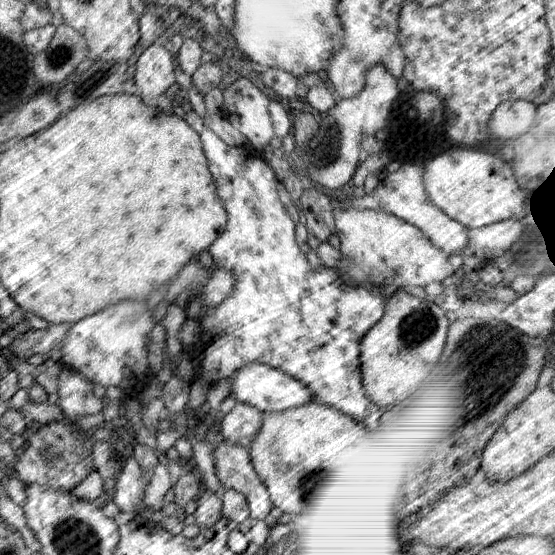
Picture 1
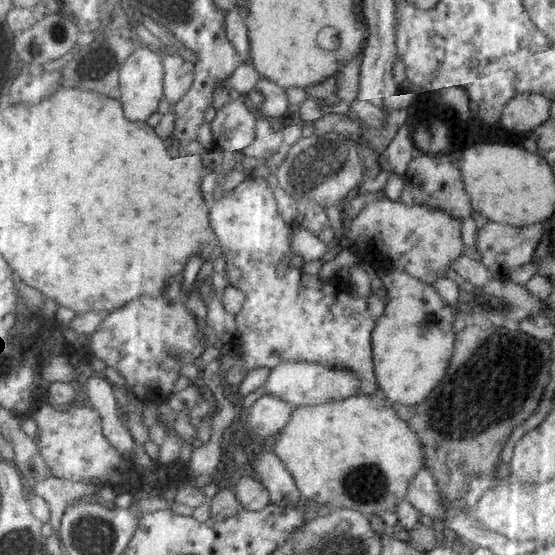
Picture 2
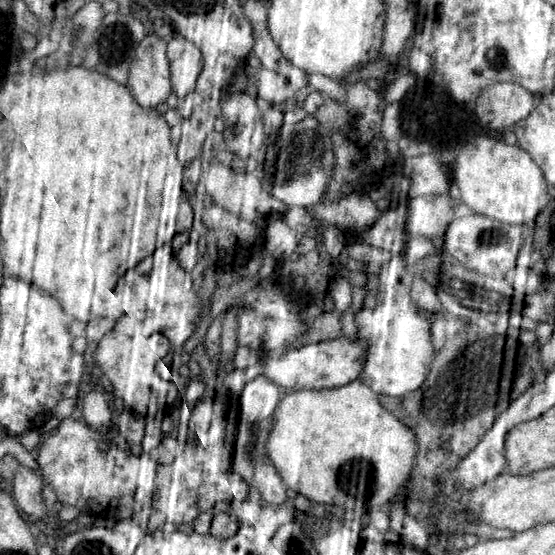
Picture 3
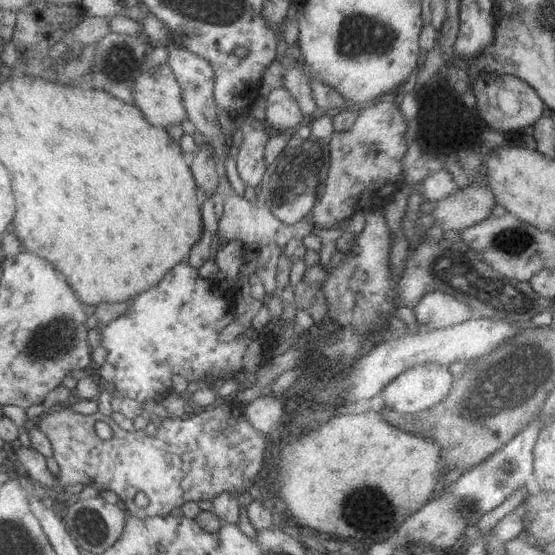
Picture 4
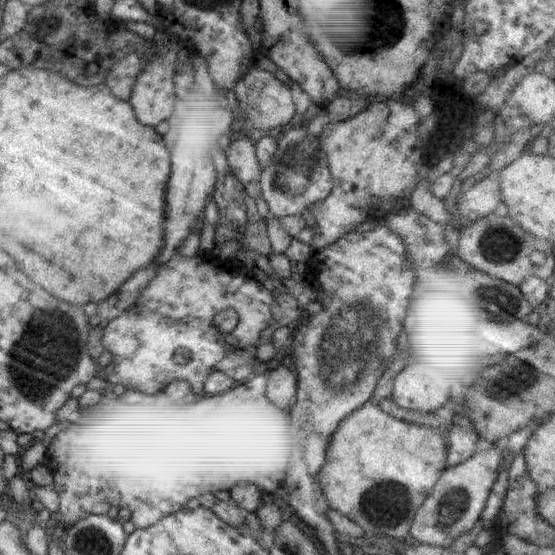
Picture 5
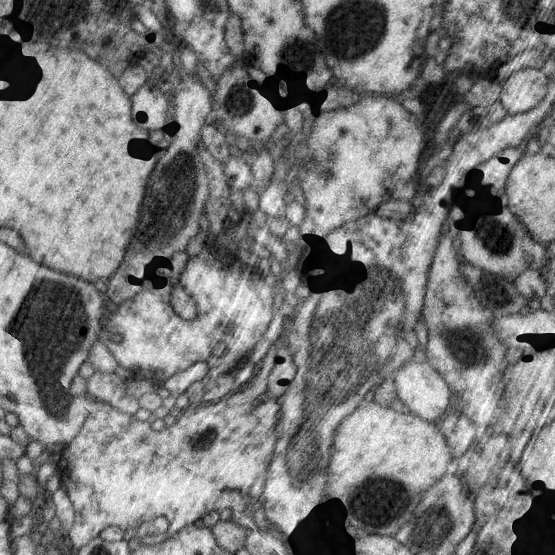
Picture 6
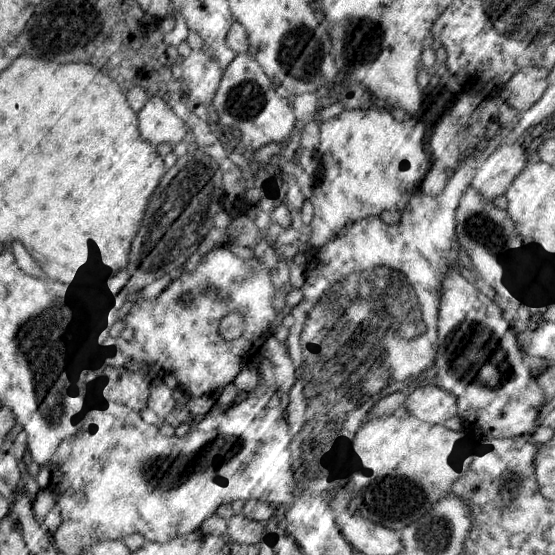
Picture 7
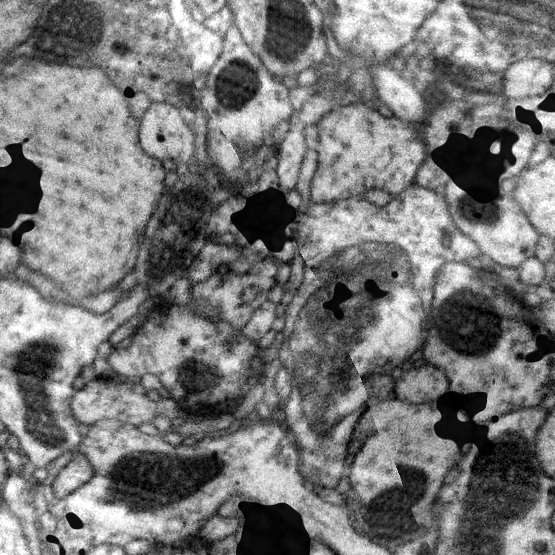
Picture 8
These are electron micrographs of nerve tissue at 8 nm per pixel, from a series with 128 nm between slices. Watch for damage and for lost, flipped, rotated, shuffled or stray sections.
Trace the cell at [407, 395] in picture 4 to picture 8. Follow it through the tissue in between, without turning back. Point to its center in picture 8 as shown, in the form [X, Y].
[421, 384]

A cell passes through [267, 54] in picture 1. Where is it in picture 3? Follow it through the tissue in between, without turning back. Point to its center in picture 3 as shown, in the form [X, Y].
[324, 10]

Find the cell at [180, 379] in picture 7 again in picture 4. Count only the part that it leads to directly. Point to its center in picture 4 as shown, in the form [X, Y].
[171, 330]

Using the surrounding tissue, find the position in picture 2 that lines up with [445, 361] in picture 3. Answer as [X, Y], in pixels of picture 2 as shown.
[465, 368]

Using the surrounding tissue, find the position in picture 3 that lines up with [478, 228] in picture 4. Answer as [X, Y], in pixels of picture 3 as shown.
[455, 223]

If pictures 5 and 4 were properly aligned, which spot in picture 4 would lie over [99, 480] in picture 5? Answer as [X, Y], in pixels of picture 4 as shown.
[97, 466]

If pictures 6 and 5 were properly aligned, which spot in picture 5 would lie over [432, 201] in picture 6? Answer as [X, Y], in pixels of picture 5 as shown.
[436, 211]

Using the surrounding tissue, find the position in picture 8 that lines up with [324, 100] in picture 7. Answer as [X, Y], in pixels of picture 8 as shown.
[316, 90]

